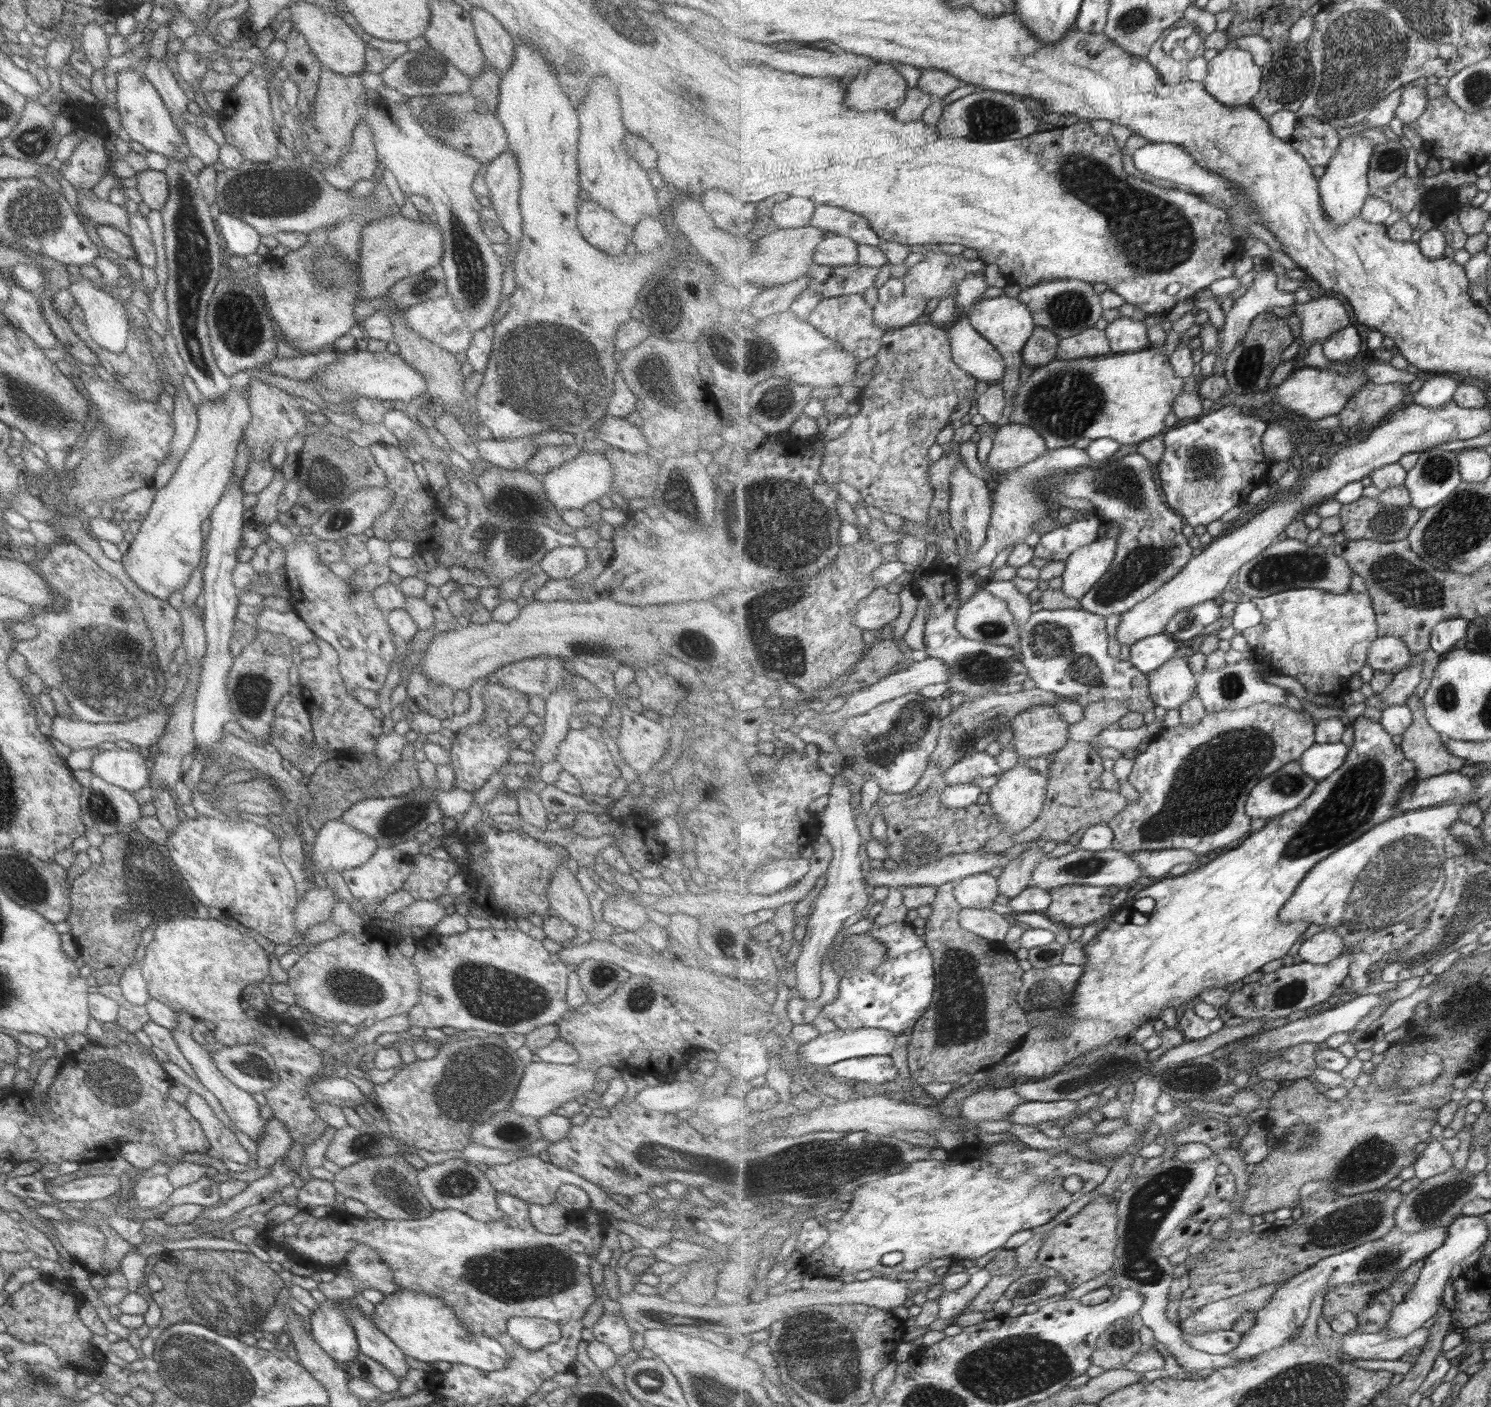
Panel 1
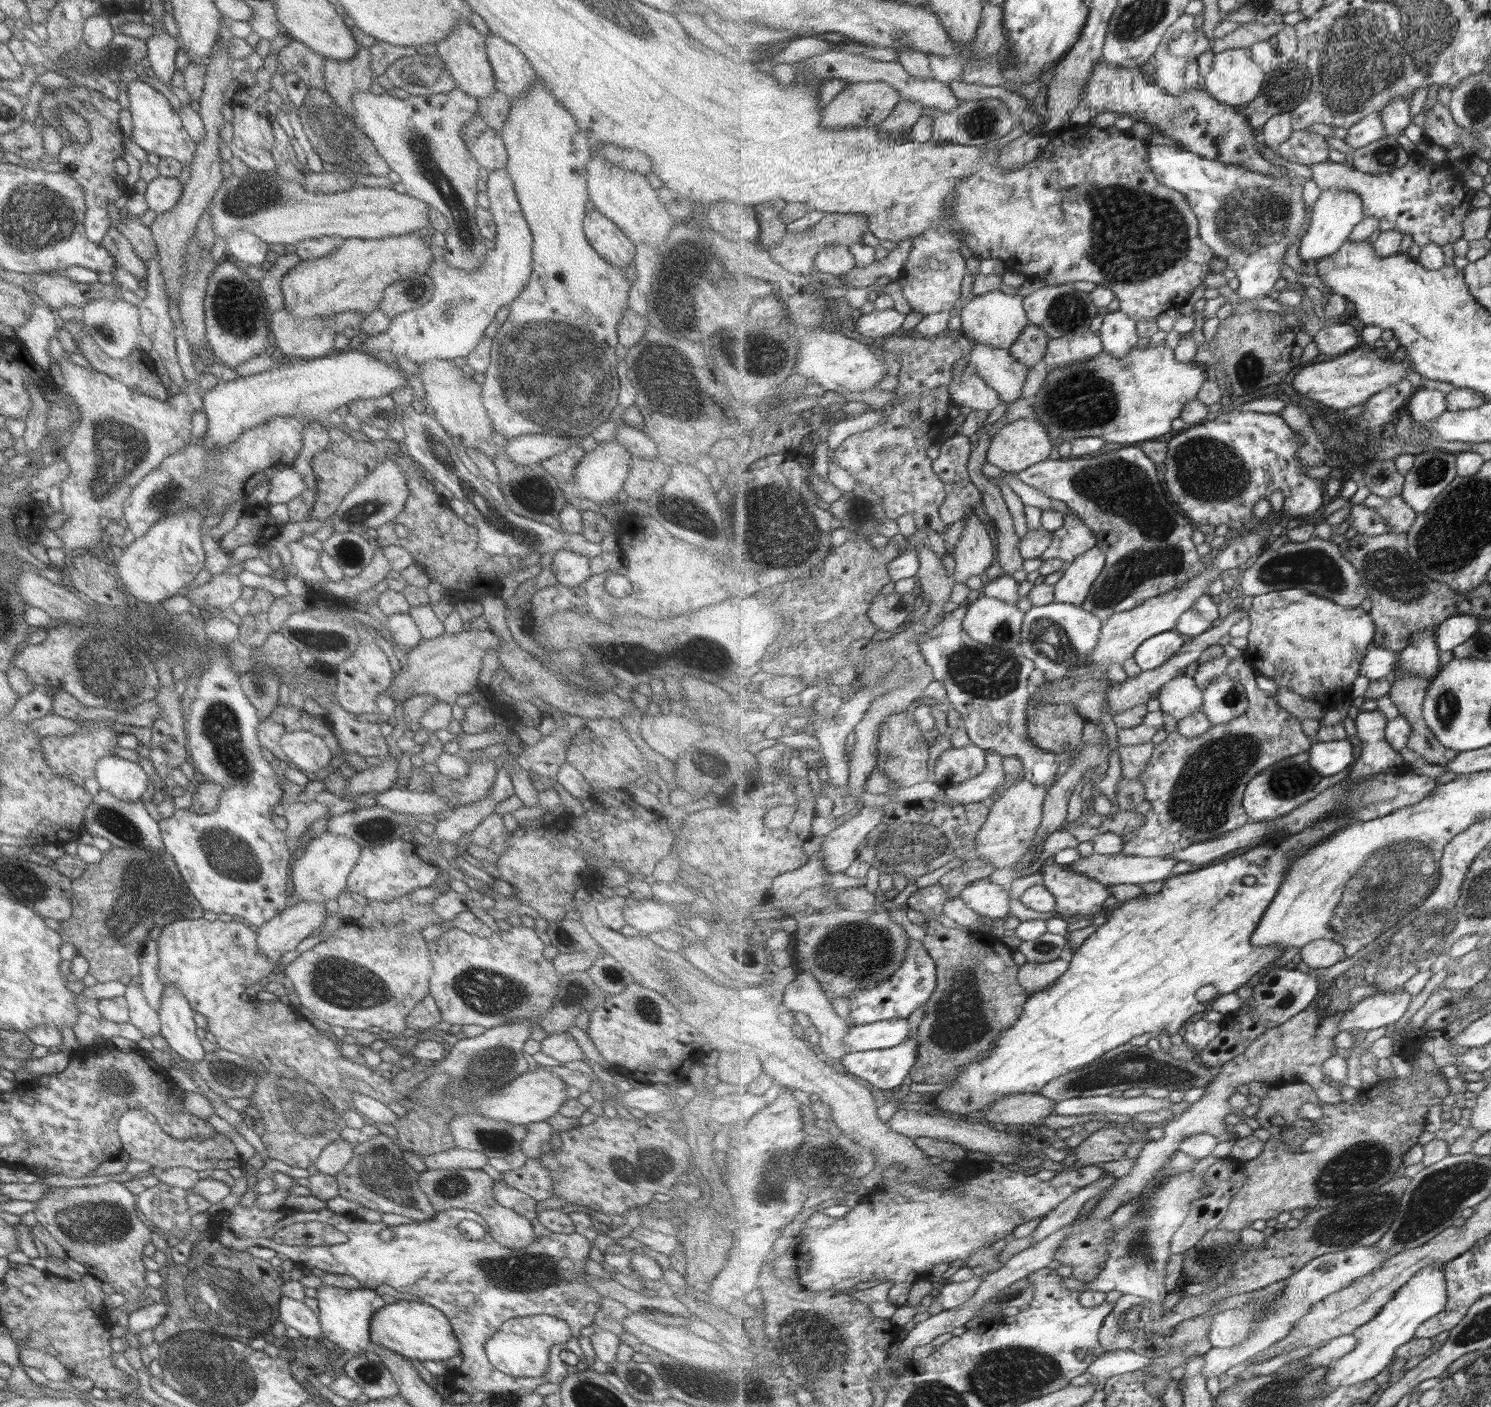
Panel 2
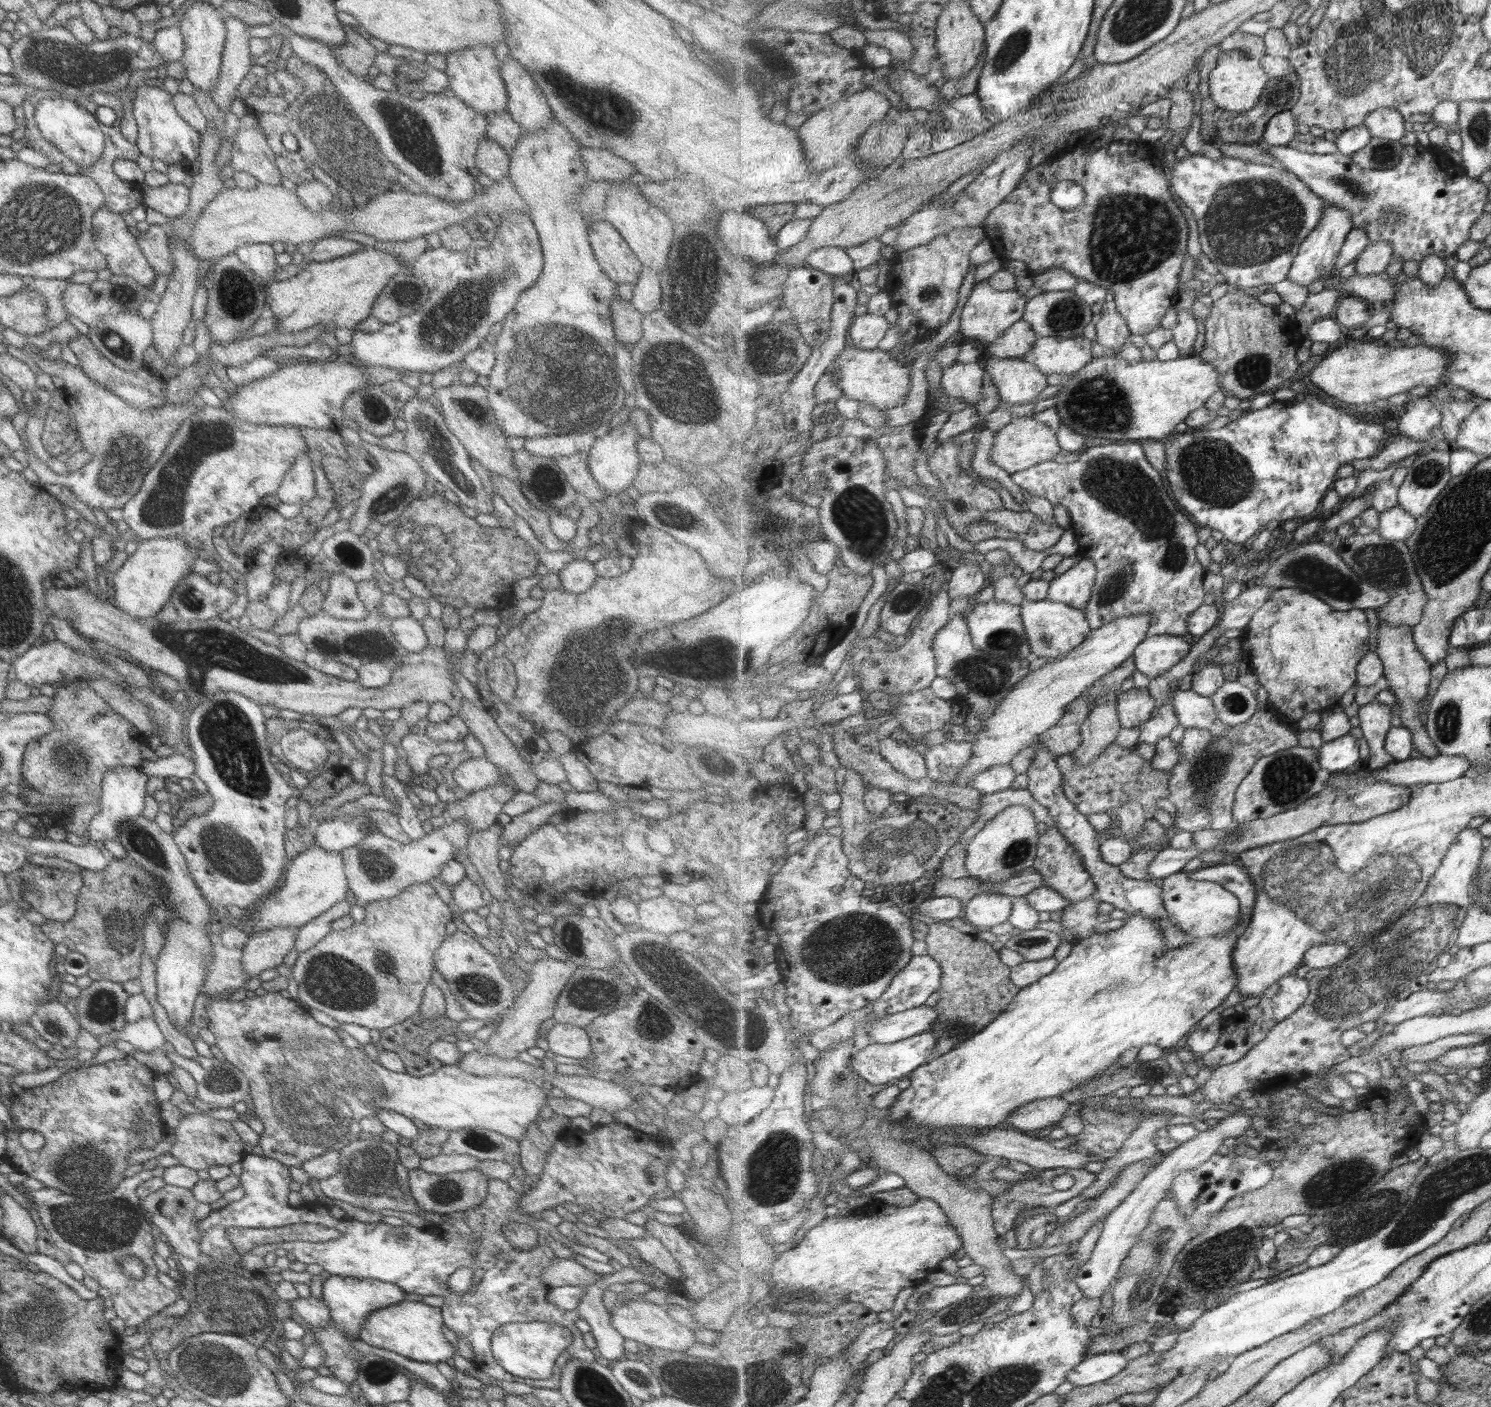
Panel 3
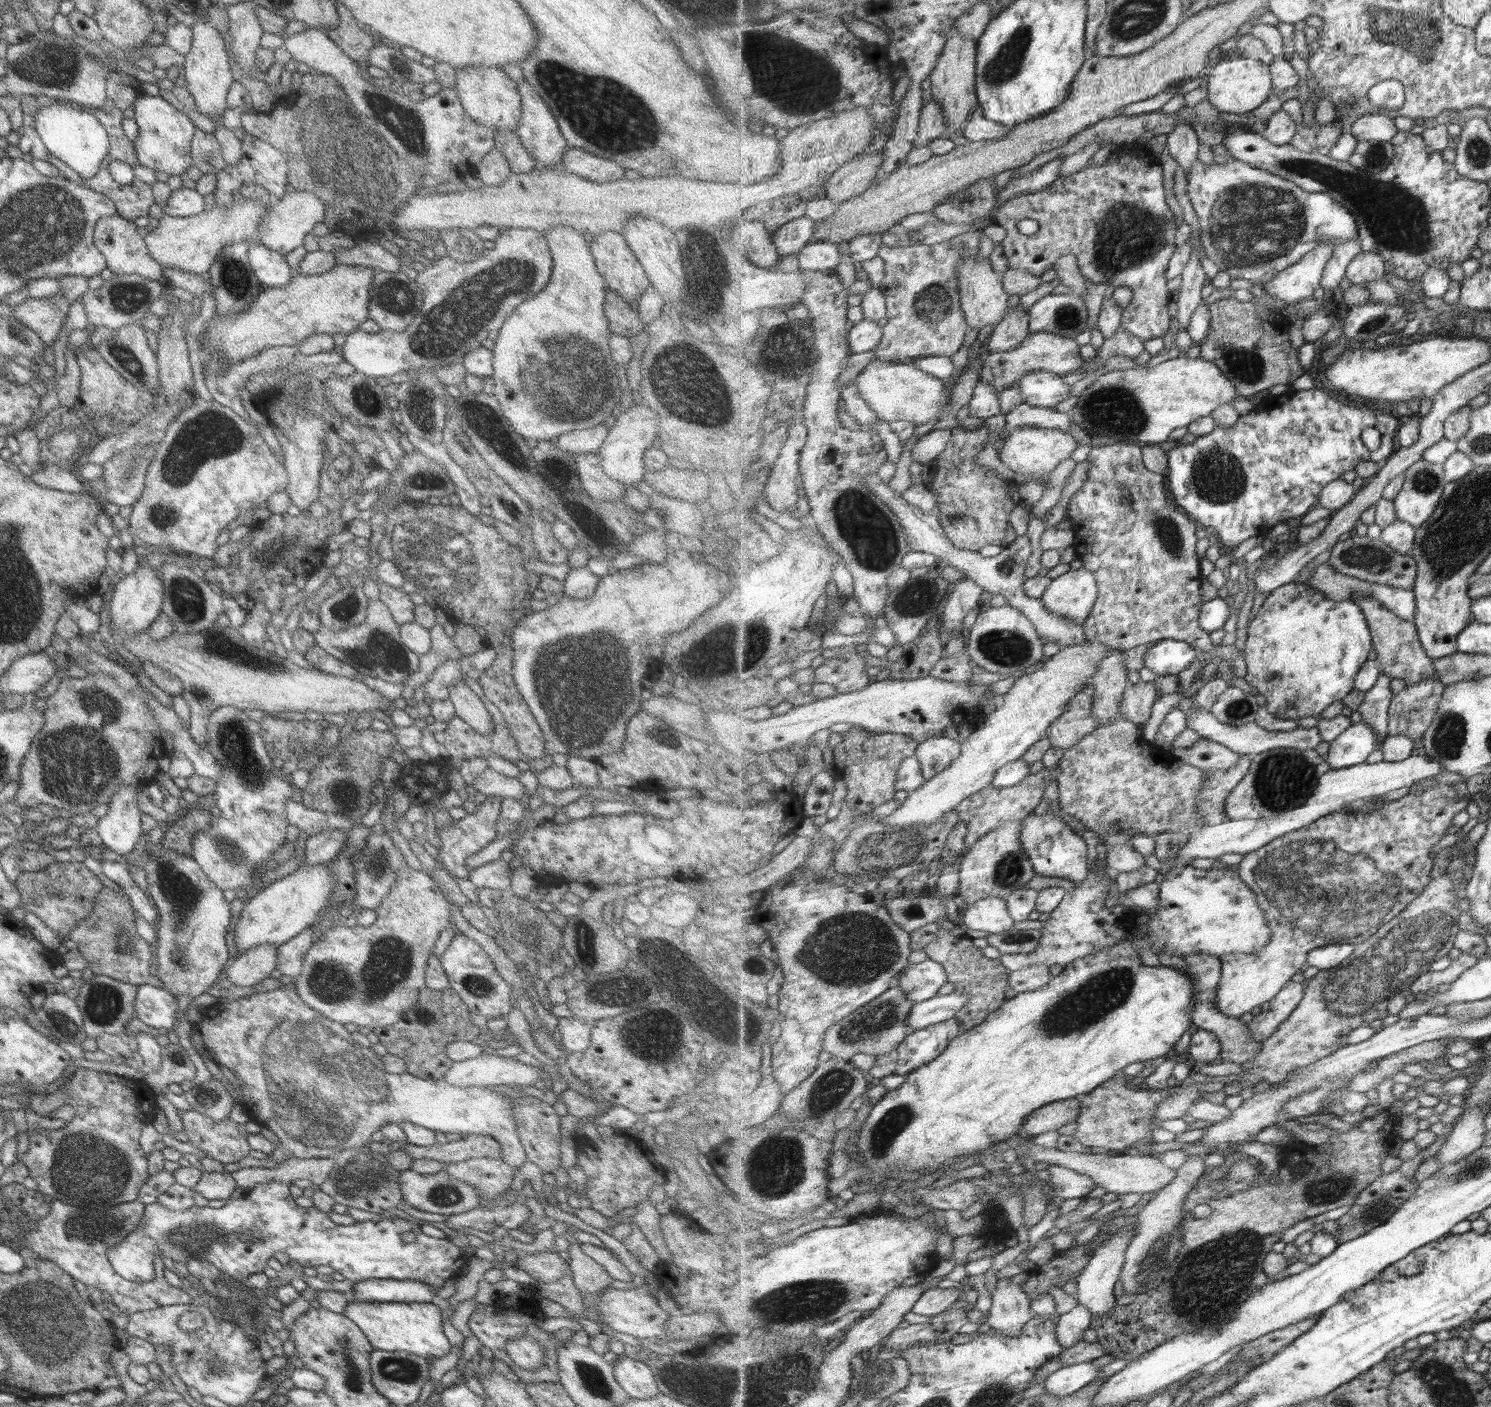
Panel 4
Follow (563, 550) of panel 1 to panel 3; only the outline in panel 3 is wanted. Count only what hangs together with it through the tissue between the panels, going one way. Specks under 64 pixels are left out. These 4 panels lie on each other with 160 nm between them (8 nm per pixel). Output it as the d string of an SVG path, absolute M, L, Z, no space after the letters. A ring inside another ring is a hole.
M580 556L566 563L558 572L561 589L571 594L585 592L592 585L595 577L593 565Z

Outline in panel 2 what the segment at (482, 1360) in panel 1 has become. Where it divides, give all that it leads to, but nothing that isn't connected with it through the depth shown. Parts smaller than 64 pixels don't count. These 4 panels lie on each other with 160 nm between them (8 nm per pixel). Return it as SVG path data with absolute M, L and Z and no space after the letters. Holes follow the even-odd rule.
M398 1300L386 1304L372 1314L368 1323L370 1343L409 1360L417 1360L419 1363L445 1362L460 1354L459 1343L451 1331L447 1317L440 1310L423 1302ZM533 1315L509 1319L500 1324L499 1330L483 1344L488 1364L498 1374L518 1377L543 1377L547 1371L549 1349L563 1345L571 1337L565 1321L547 1315Z

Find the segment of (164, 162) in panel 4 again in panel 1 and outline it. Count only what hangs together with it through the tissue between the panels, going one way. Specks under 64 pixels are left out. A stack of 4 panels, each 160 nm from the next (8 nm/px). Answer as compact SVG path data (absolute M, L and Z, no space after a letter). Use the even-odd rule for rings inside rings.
M131 67L115 72L114 75L116 78L115 108L120 116L122 134L127 135L129 140L141 144L145 150L165 158L184 161L187 156L191 156L182 133L176 127L176 122L171 118L151 83Z

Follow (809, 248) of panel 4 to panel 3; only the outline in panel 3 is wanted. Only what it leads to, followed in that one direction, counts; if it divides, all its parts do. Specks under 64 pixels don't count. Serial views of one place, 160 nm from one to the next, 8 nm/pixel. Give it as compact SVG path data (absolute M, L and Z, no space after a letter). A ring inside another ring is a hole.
M825 247L814 250L807 259L807 266L832 274L835 278L854 276L854 260L846 249Z

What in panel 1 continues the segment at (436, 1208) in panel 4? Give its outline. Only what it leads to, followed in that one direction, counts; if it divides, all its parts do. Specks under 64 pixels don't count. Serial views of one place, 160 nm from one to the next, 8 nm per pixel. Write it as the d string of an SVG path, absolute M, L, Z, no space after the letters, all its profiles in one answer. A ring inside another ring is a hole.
M448 1159L441 1163L425 1165L416 1171L419 1192L435 1210L460 1210L477 1222L491 1222L502 1218L502 1212L494 1201L495 1190L476 1166L460 1159Z

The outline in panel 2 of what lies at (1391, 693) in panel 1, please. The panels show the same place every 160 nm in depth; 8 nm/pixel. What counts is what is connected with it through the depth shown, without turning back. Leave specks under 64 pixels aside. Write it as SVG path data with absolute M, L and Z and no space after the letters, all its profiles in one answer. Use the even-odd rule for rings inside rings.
M1434 624L1412 634L1409 646L1400 651L1397 669L1422 677L1434 678L1440 672L1441 649L1437 642L1438 627Z

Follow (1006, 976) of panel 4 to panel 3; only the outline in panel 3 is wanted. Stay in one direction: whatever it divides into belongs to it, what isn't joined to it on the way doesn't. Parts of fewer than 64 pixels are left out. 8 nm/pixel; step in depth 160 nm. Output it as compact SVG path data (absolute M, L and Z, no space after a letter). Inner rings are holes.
M929 921L928 925L928 936L925 941L928 946L927 954L937 959L944 970L943 985L938 992L940 998L935 1006L940 1017L933 1023L932 1030L929 1030L937 1033L936 1056L940 1057L951 1052L964 1040L979 1034L1009 1008L1009 1004L1017 998L1022 989L1012 981L1012 968L1001 960L1000 951L994 950L993 944L977 938L976 935L965 934L946 922Z

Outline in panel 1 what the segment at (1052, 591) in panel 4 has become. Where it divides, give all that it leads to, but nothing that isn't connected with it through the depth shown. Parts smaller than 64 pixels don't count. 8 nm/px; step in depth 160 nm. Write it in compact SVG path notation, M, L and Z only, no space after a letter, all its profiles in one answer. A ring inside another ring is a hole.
M1100 537L1097 542L1076 550L1066 561L1062 589L1067 596L1082 599L1111 568L1116 557L1116 537Z

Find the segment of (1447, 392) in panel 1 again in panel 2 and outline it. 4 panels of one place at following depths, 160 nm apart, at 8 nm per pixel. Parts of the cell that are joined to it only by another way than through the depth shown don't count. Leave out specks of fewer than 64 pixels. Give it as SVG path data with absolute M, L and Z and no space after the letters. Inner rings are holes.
M1418 389L1410 399L1409 411L1415 423L1429 423L1447 411L1447 395L1437 390Z

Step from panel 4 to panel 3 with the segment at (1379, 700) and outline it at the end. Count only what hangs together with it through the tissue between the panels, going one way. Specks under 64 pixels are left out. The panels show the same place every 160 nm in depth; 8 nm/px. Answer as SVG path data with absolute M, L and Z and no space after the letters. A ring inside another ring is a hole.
M1375 700L1358 710L1359 727L1370 749L1369 757L1363 763L1367 770L1385 768L1390 762L1397 761L1386 749L1386 738L1393 726L1392 709L1392 706Z

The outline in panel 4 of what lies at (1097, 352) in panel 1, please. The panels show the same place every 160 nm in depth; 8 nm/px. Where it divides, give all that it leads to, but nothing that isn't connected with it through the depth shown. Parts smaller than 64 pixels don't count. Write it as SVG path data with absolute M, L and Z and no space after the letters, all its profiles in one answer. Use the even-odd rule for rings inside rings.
M1052 332L1031 333L1027 340L1021 343L1015 350L986 352L984 354L984 367L981 371L980 380L989 382L1000 396L1003 390L1012 388L1017 381L1029 373L1044 371L1050 374L1065 376L1079 370L1085 361L1079 352L1079 344L1075 339L1067 338Z

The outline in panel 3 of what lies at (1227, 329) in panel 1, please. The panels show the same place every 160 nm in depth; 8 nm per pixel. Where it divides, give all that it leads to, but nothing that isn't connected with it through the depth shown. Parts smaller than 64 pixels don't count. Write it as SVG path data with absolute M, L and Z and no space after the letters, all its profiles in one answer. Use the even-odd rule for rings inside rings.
M1189 153L1181 160L1175 159L1171 187L1196 217L1202 252L1216 265L1228 284L1235 284L1245 291L1253 291L1261 284L1272 285L1288 279L1300 246L1320 225L1329 203L1313 192L1297 174L1283 167L1225 156L1213 159L1198 153Z

